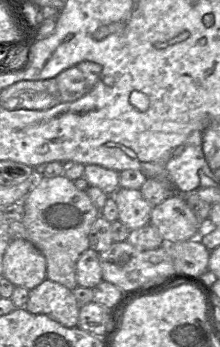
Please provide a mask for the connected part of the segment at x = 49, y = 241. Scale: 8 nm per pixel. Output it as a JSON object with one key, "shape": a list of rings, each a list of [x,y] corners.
{"shape":[[[64,175],[43,176],[40,182],[24,198],[24,217],[26,240],[31,242],[46,258],[47,279],[57,282],[73,291],[77,286],[76,263],[83,252],[89,249],[89,233],[95,220],[100,216],[99,210],[91,201],[86,191],[79,190],[74,181]]]}

